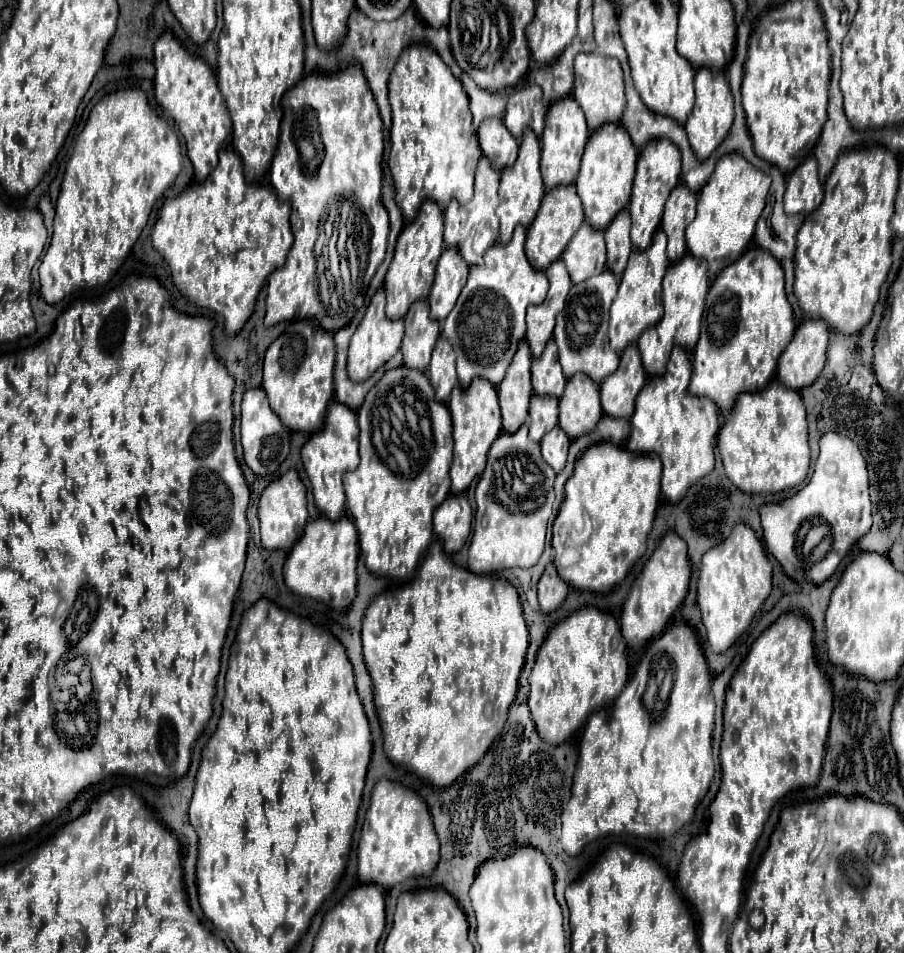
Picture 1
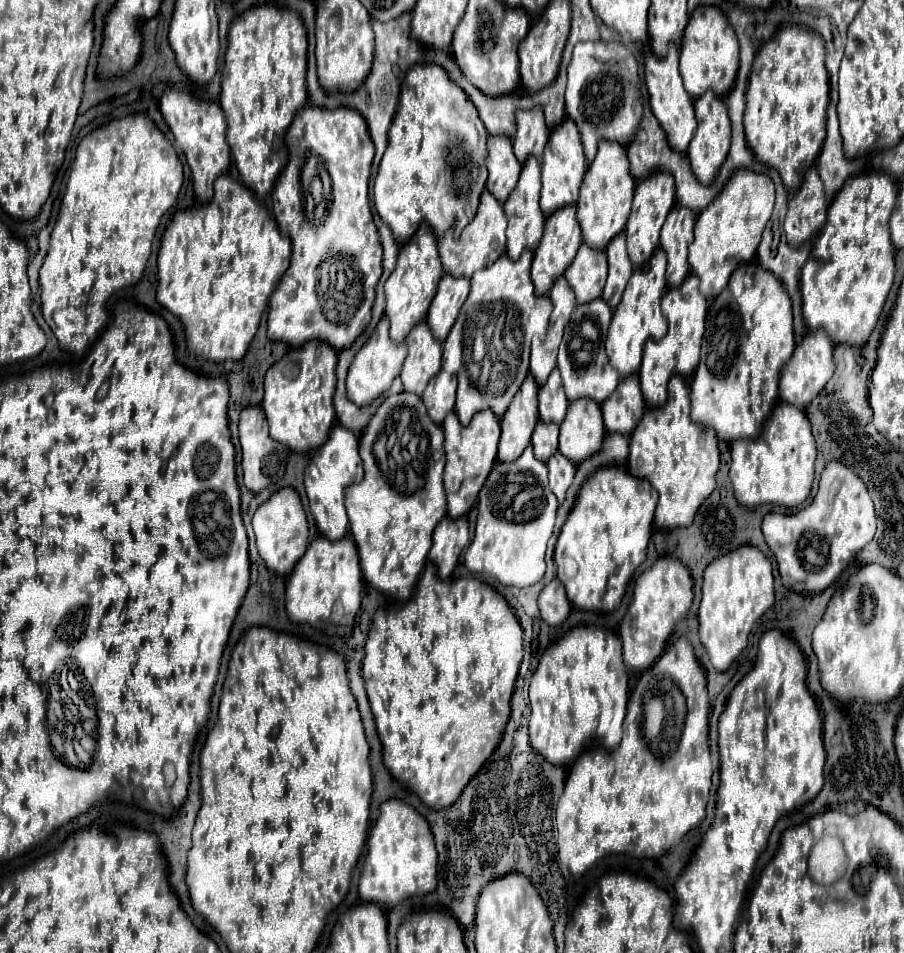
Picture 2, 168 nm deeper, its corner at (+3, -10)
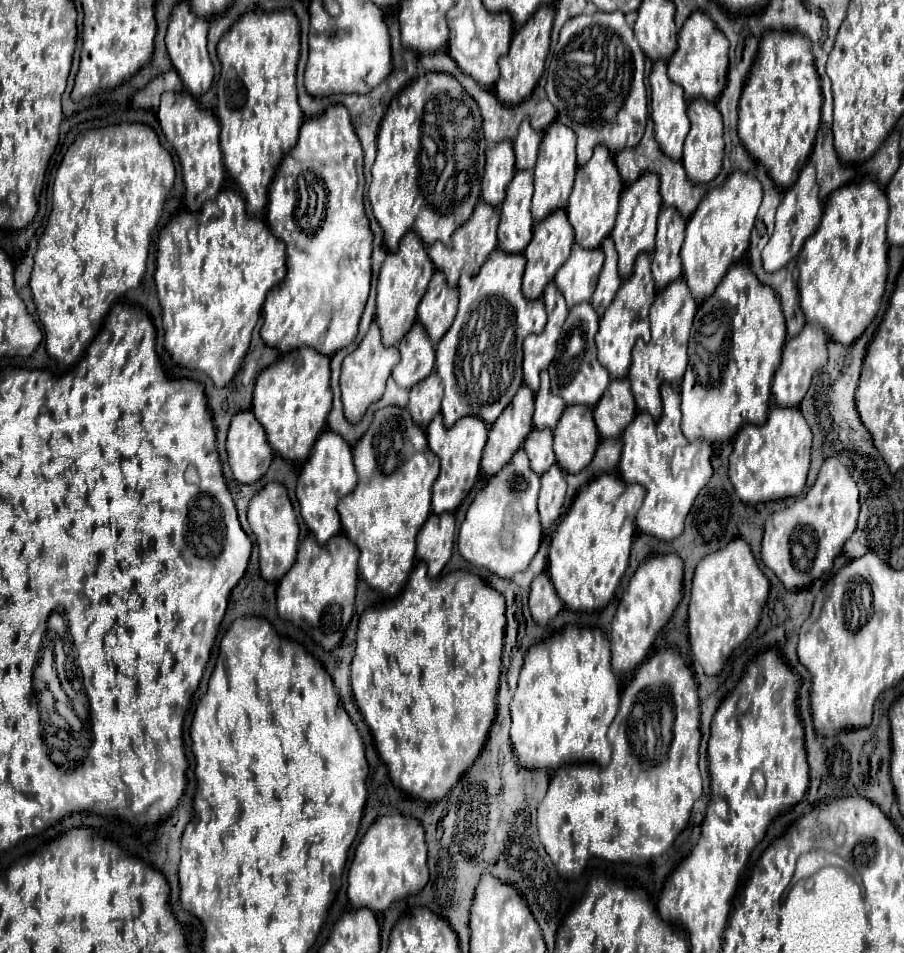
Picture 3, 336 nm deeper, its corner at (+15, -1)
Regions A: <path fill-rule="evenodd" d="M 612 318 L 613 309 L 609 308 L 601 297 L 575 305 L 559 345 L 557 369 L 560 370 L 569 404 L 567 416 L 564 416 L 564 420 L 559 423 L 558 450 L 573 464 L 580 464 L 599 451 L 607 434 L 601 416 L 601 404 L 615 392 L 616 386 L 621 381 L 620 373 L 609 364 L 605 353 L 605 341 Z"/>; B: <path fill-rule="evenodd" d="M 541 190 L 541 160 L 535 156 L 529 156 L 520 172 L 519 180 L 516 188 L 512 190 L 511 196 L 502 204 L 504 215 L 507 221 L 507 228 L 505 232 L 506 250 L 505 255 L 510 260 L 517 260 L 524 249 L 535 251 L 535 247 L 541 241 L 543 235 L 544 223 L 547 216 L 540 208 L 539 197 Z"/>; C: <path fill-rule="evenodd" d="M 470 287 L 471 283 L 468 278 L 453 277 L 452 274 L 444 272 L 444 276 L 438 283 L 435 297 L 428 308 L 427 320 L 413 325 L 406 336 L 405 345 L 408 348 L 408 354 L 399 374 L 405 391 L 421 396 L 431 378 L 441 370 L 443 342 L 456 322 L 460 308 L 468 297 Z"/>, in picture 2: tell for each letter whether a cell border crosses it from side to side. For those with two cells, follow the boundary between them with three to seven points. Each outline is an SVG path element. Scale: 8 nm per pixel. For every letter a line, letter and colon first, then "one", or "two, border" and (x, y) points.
A: two, border (569, 402), (580, 397), (588, 397), (600, 404)
B: one
C: two, border (427, 320), (426, 324), (430, 331), (443, 341)

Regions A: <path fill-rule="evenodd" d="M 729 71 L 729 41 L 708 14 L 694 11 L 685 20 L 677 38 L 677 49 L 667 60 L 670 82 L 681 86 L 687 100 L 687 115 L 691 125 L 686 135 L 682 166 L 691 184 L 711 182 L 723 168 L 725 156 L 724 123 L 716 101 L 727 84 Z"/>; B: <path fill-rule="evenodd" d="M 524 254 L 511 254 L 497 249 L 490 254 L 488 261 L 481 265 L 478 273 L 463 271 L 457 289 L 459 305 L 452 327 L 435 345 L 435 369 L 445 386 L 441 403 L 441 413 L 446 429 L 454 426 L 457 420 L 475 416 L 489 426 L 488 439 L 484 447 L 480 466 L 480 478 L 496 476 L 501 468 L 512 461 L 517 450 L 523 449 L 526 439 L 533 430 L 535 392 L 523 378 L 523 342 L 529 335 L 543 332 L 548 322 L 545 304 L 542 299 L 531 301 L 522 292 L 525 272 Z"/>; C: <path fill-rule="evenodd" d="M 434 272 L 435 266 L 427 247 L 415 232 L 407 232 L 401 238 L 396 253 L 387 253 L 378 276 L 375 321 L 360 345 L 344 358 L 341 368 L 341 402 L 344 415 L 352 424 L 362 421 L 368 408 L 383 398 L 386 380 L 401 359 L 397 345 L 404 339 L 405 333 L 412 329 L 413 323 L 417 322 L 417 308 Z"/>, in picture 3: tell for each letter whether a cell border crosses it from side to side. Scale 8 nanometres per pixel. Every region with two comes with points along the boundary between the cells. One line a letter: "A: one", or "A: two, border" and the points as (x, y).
A: two, border (687, 103), (695, 97), (703, 97), (715, 103)
B: two, border (525, 383), (512, 396), (511, 402), (491, 424), (491, 427)
C: two, border (375, 320), (380, 330), (380, 339), (386, 345), (396, 347)

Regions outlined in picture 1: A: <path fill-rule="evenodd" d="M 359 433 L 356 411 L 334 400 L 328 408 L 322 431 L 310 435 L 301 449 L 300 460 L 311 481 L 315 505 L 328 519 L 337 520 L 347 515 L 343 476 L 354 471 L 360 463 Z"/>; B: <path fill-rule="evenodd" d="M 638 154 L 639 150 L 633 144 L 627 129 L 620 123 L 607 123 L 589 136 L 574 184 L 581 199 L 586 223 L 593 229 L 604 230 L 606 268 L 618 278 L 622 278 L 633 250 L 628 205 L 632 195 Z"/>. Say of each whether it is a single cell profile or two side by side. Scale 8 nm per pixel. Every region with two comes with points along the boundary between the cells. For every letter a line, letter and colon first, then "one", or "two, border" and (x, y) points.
A: one
B: two, border (627, 208), (623, 208), (603, 229)

